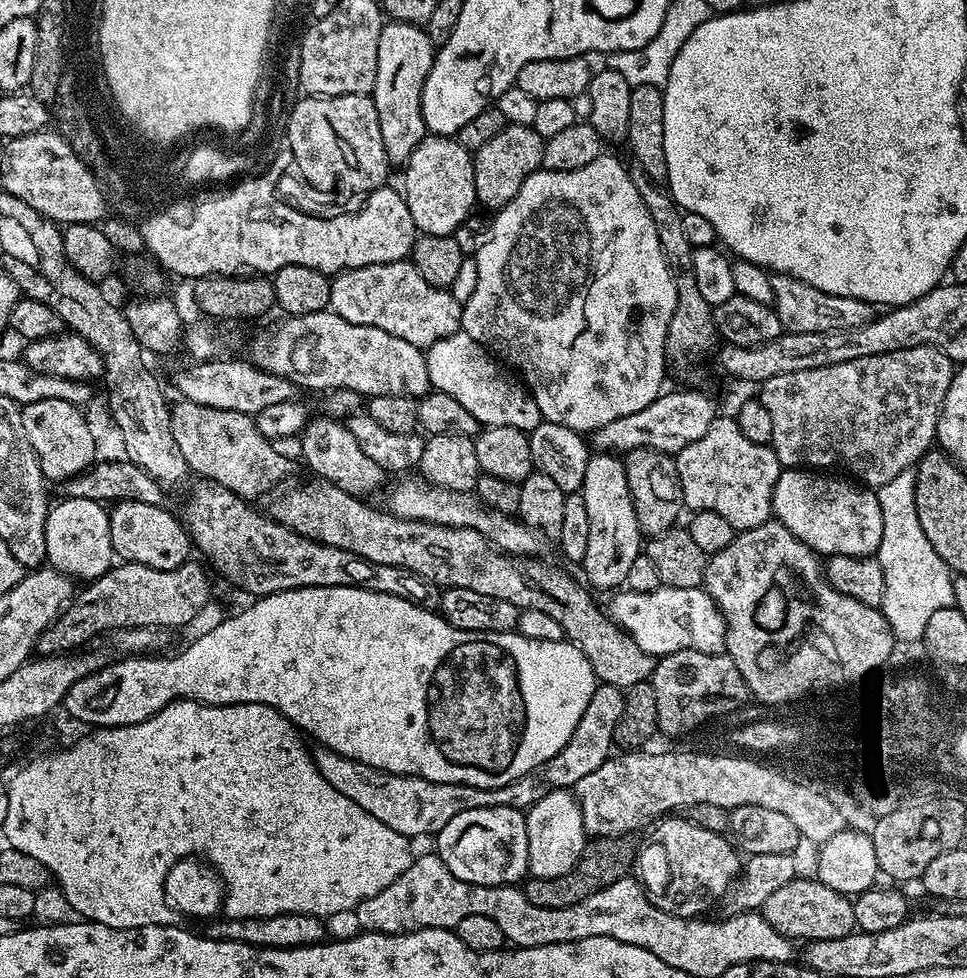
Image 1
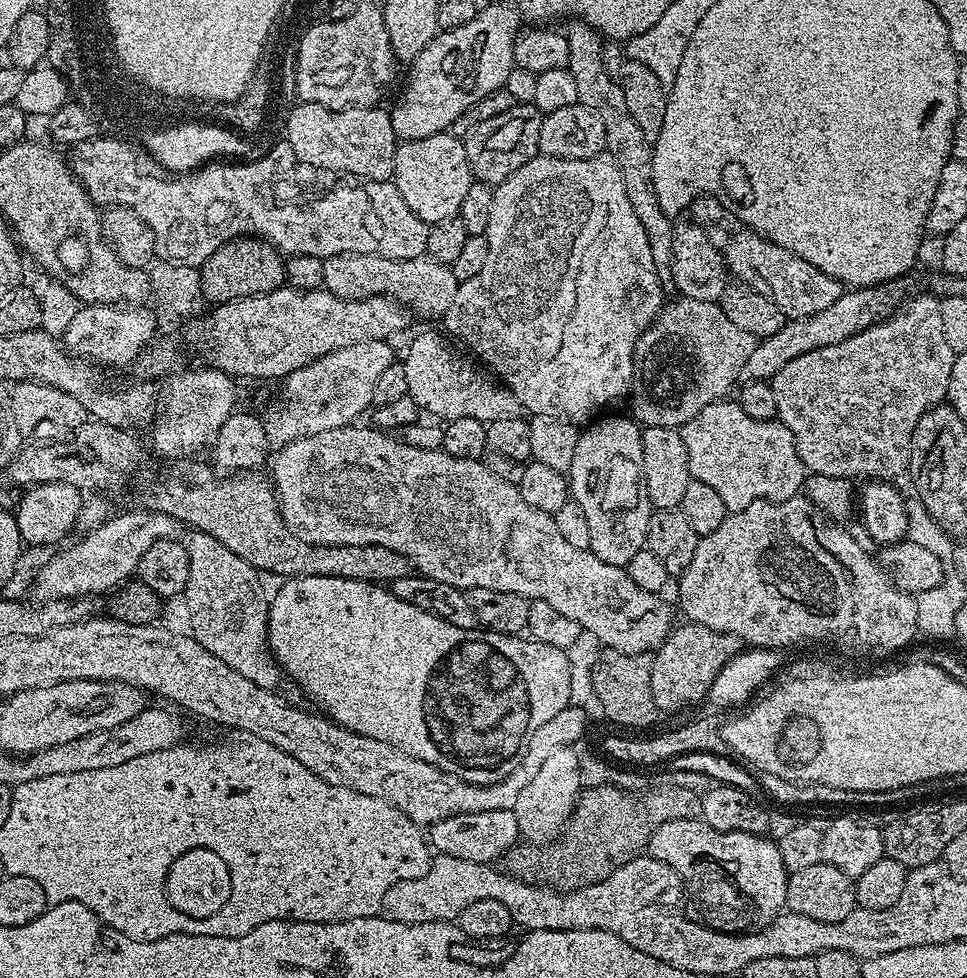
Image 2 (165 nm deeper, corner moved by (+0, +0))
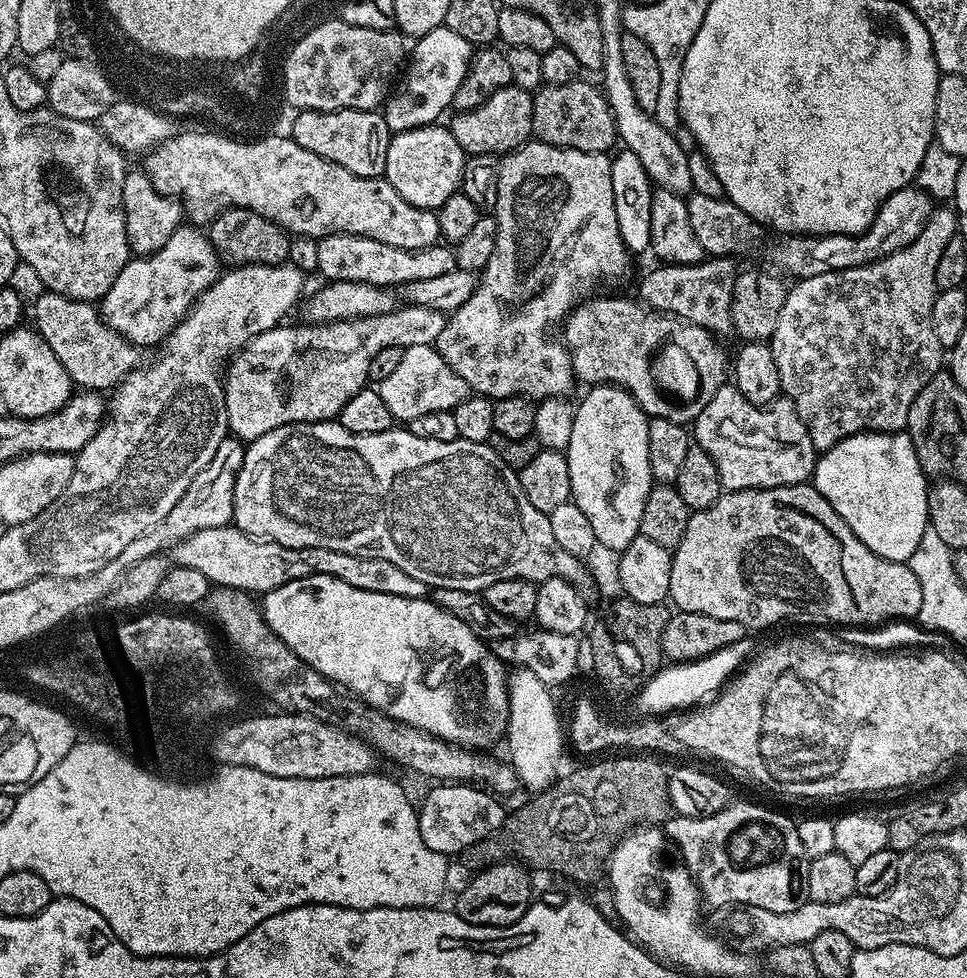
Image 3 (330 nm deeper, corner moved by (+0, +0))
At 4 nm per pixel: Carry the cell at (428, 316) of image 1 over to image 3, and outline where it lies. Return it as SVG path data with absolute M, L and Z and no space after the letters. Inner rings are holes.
M339 232L333 236L319 237L316 245L316 272L324 275L323 279L328 282L349 280L381 286L403 286L410 282L422 282L422 278L438 278L442 274L450 274L450 270L457 268L455 251L440 242L422 250L402 250L398 246L386 246L386 242L378 242L374 238Z

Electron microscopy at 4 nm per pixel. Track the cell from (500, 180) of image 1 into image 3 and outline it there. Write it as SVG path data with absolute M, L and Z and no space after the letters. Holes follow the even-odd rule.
M510 83L498 94L492 94L474 110L457 112L451 118L450 130L468 156L495 156L503 158L515 152L523 144L529 143L532 130L532 98L533 93L522 90L518 85Z

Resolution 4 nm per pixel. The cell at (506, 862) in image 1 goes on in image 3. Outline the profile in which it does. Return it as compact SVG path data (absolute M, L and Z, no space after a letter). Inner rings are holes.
M440 782L428 792L424 805L419 805L420 833L422 842L430 846L430 850L441 852L443 856L455 857L466 846L474 846L486 834L498 830L506 815L503 808L491 791L467 782Z

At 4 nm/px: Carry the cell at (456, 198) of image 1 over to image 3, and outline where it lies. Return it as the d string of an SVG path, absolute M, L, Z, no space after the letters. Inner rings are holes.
M425 126L397 132L388 141L384 176L406 202L419 208L438 209L461 187L466 153L447 127Z

